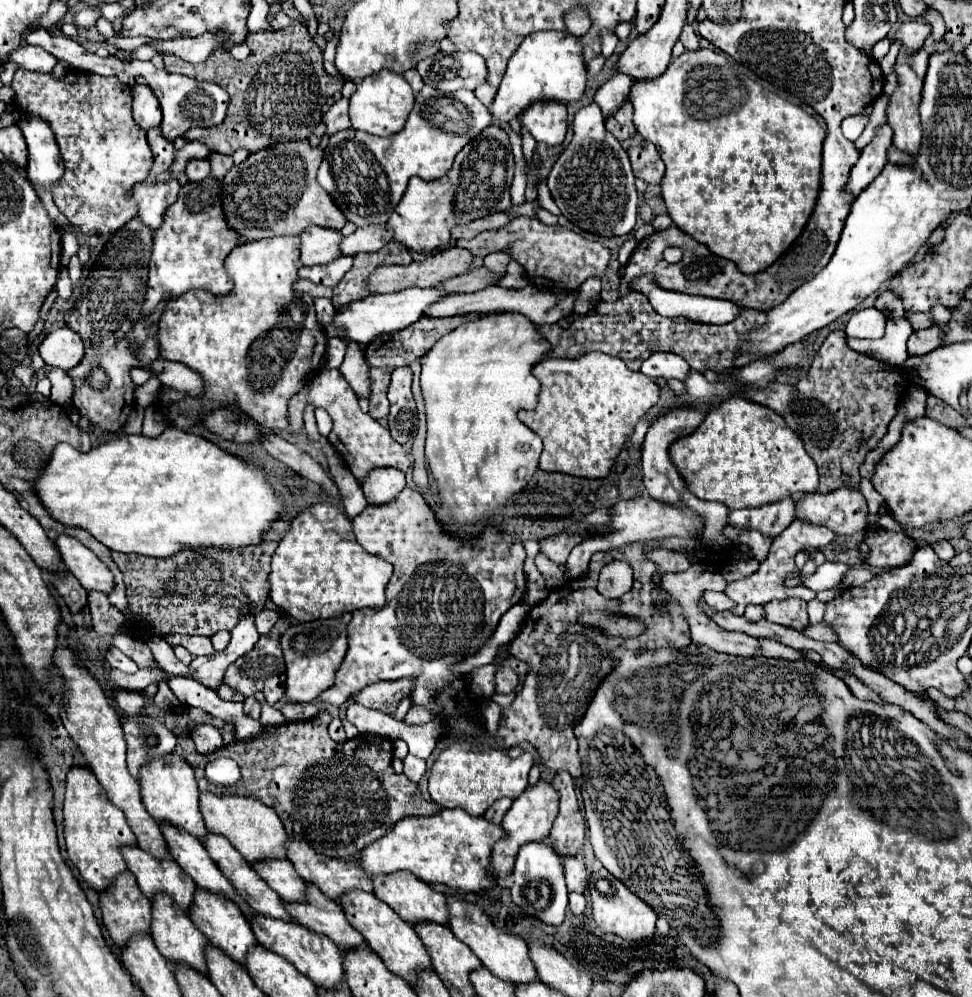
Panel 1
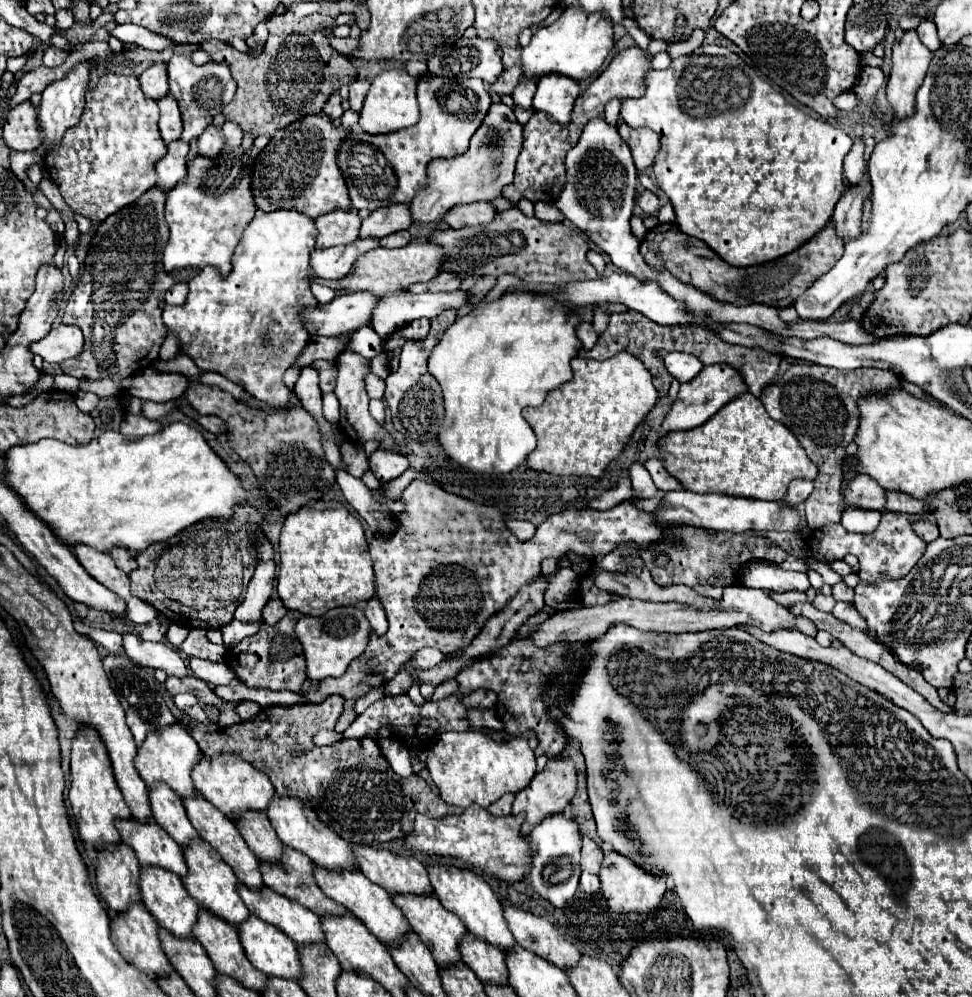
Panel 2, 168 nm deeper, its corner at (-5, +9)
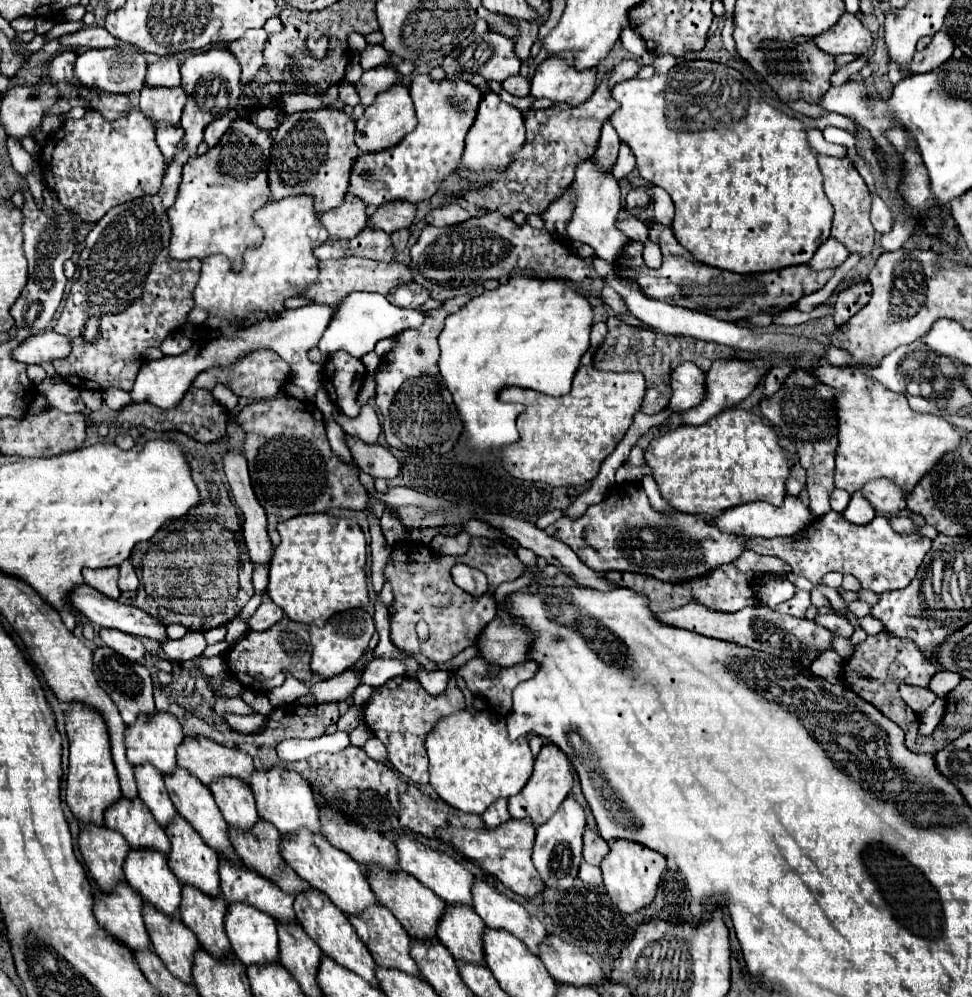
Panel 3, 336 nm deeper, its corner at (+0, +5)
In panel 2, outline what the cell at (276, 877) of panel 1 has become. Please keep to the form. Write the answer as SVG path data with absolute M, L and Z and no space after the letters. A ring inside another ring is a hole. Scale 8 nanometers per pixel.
M243 810L239 818L235 820L237 830L241 832L247 846L257 854L259 860L265 862L279 862L283 844L277 838L275 830L269 824L269 818L265 812L259 810Z

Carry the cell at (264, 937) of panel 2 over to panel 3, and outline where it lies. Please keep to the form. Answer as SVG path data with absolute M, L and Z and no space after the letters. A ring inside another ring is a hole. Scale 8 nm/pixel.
M230 904L224 918L236 958L244 966L278 962L278 932L274 918L252 910L248 904Z

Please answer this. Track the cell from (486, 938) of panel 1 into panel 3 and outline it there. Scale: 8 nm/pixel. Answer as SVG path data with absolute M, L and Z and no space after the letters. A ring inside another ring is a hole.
M398 838L396 840L400 868L408 874L412 874L416 880L420 880L424 886L428 886L438 898L442 898L448 906L468 906L472 908L472 886L476 884L476 876L466 870L460 862L456 862L448 854L440 854L432 848L426 848L424 844L410 840L410 838Z

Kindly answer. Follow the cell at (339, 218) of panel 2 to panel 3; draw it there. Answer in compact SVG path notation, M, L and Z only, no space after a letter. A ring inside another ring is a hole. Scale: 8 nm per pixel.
M346 198L342 206L320 214L320 222L328 230L328 240L350 240L356 238L356 232L362 232L366 226L366 204L362 200Z

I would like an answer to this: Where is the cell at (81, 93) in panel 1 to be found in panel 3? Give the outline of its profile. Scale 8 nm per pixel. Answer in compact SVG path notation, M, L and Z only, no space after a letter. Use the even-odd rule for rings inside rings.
M132 106L118 120L106 120L96 110L86 110L80 120L64 120L64 124L49 139L54 140L54 150L50 154L50 162L41 164L45 184L58 194L60 204L82 222L94 224L110 208L146 194L156 194L162 186L166 162L156 144L156 128L138 106Z

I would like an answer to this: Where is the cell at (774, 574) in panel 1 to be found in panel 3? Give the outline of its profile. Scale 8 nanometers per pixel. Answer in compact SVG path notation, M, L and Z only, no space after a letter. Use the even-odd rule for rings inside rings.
M858 491L851 496L850 503L842 515L848 522L852 522L852 524L865 525L873 520L876 512L868 500Z

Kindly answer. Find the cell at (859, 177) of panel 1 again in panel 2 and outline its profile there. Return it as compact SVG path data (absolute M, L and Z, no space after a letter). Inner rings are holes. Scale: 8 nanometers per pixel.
M863 174L863 182L859 186L849 186L847 192L841 196L839 204L835 206L833 214L833 228L843 242L849 242L861 234L861 210L863 210L863 196L871 194L871 184L867 174Z

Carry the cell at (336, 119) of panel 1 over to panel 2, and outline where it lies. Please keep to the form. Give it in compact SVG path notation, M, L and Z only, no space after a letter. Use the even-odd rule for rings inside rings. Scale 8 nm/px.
M355 80L349 84L349 106L351 110L361 110L363 108L363 100L369 92L369 80Z

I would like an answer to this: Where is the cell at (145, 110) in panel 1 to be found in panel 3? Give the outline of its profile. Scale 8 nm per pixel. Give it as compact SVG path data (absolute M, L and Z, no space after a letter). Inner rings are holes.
M160 58L148 64L146 84L148 86L162 86L162 88L176 88L180 86L180 60Z

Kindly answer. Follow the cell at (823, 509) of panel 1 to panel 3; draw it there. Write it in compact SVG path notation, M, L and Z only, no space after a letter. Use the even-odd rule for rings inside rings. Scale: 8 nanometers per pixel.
M886 478L864 484L860 492L872 504L876 514L902 514L906 510L906 494Z

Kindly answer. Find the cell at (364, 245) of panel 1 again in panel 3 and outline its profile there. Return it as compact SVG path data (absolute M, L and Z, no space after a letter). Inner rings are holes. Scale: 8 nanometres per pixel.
M388 202L384 206L380 206L374 216L368 218L366 226L378 228L386 234L394 234L398 230L404 230L412 224L416 214L416 206L410 202Z

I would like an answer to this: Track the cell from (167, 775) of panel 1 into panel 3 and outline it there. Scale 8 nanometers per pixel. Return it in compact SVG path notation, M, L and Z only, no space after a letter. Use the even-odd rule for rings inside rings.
M154 714L148 722L146 718L136 720L136 724L126 728L126 754L128 762L132 766L142 766L142 764L152 764L160 774L172 774L176 770L176 748L184 742L184 732L182 726L178 724L176 718L170 714Z

